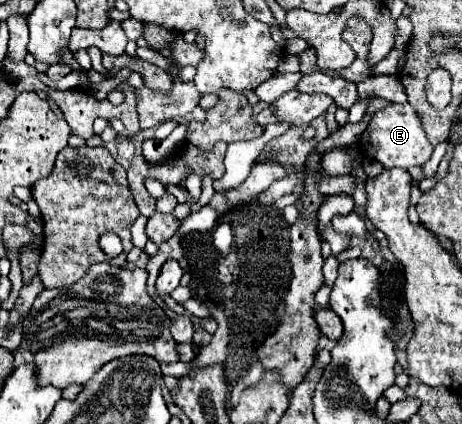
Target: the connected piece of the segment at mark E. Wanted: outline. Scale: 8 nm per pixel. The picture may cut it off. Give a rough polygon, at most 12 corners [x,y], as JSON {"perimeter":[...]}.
{"perimeter":[[385,107],[359,139],[365,157],[409,169],[431,159],[417,111]]}

